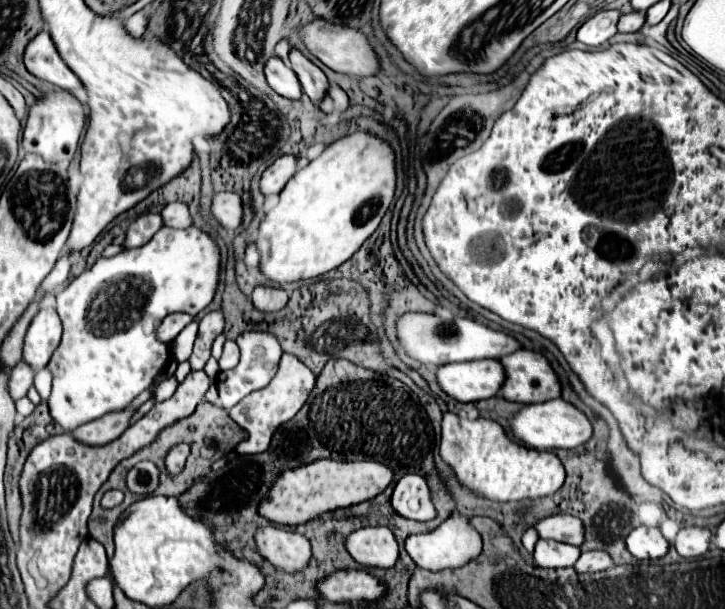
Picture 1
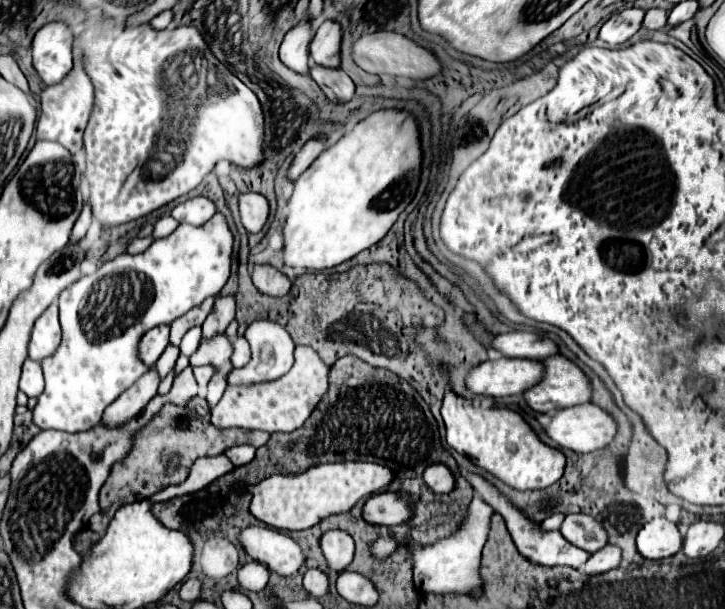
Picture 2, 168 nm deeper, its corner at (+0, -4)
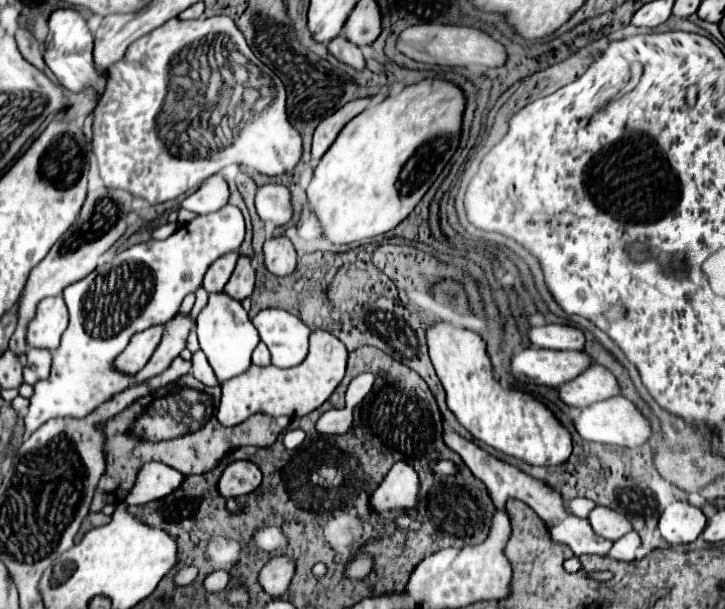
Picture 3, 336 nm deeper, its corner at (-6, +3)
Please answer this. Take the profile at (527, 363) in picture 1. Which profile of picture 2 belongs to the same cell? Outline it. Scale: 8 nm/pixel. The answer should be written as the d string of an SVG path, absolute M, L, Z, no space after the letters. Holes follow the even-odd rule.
M561 354L541 362L545 364L545 376L541 384L523 394L535 412L551 412L591 402L593 386L577 364Z

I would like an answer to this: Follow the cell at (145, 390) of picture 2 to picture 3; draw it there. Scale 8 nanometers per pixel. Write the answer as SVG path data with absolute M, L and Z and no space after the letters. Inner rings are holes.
M175 315L167 325L165 325L165 333L163 333L163 341L159 343L155 355L147 361L147 365L135 373L133 377L133 385L141 385L149 379L153 379L155 375L163 373L163 369L167 369L171 365L171 361L175 357L179 357L179 353L185 349L185 341L187 341L187 333L193 329L189 315Z

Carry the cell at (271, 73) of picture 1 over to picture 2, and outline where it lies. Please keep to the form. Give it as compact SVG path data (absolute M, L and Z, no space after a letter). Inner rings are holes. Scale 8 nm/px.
M305 18L301 24L293 26L287 32L287 36L281 44L279 54L281 54L283 64L287 64L289 68L293 68L299 74L309 72L309 40L313 40L313 32L315 32L315 28Z

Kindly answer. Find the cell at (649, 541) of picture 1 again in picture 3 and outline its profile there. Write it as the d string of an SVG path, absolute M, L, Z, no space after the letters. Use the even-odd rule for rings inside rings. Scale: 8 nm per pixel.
M683 501L671 503L659 517L659 533L669 545L695 541L705 529L705 515L699 507Z

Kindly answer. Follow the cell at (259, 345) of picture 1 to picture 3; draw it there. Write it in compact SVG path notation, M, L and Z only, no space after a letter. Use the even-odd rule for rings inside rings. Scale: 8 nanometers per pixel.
M263 309L255 315L253 325L271 351L271 365L295 367L305 359L311 329L299 317L283 309Z

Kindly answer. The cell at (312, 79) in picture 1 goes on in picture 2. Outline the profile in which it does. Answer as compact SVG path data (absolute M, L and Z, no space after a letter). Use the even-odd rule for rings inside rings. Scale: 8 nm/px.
M335 20L323 22L317 28L317 34L311 42L311 62L321 64L321 66L329 66L329 68L339 68L341 40L343 40L341 24Z

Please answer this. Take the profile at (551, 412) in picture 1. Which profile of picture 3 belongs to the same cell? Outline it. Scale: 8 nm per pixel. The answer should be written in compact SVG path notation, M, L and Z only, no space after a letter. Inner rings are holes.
M623 395L605 399L605 401L597 401L589 407L585 407L575 419L573 419L573 427L577 429L577 433L581 435L581 439L585 441L597 441L597 443L609 443L609 445L619 445L619 447L639 447L649 439L651 427L649 421L639 413L639 409L625 399Z

